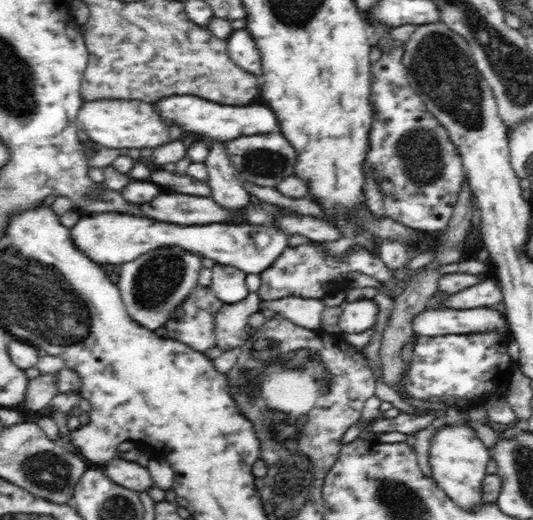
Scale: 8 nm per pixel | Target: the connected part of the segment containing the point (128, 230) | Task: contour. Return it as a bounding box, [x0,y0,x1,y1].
[70,213,289,275]

